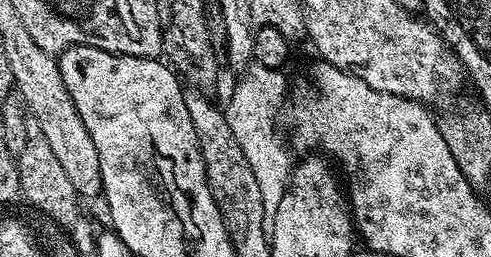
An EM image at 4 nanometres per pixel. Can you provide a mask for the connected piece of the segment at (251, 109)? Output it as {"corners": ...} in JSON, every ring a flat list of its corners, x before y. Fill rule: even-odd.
{"corners":[[256,63,250,64,242,73,245,74,242,75,241,82,234,87,229,102,223,105,223,112,227,119,227,127,235,131,235,140,239,143,243,155,247,157,247,163,251,165,255,183,259,183,263,215,266,219,271,219,275,211,279,211,279,199,283,199,291,172,291,149,286,138,284,141,277,130,277,116,280,115,281,108,284,105,286,108,287,105,285,77,281,69,263,67]]}

